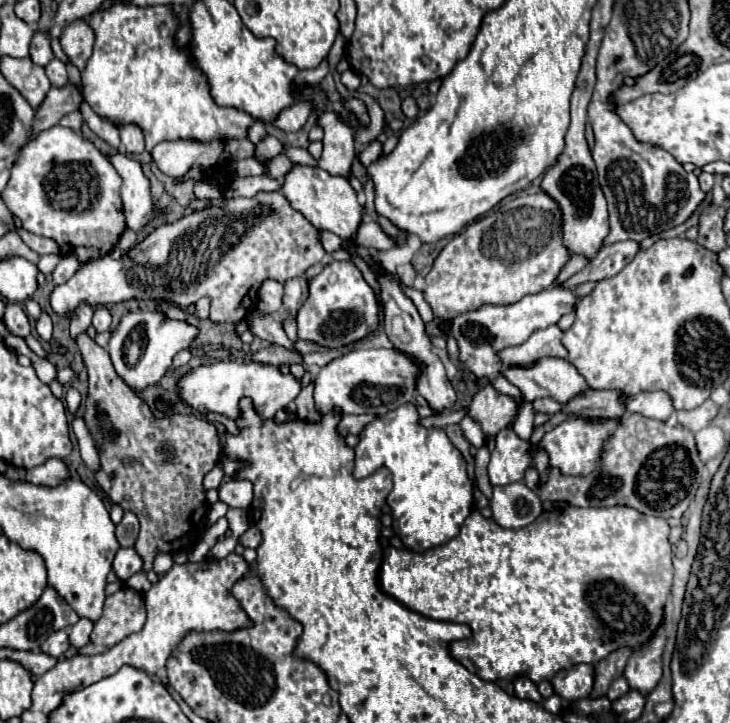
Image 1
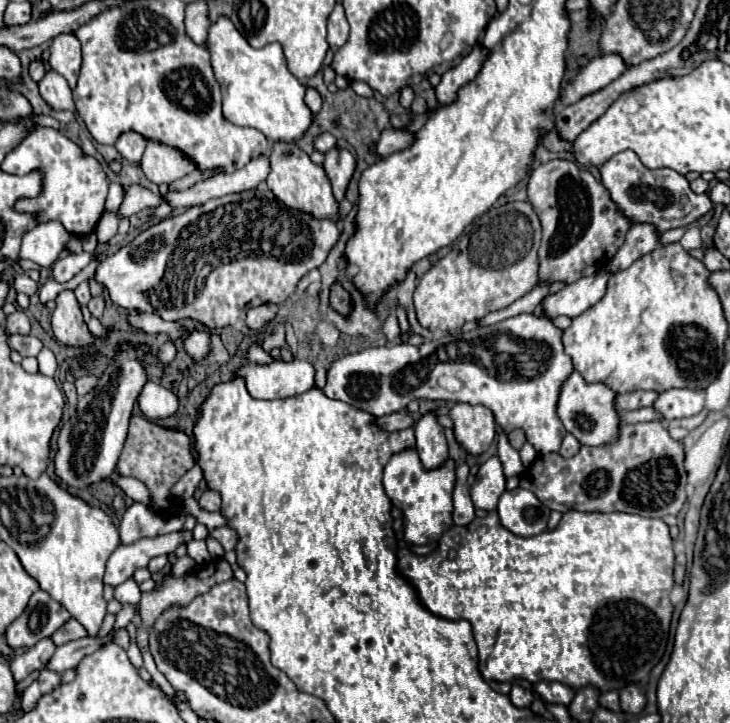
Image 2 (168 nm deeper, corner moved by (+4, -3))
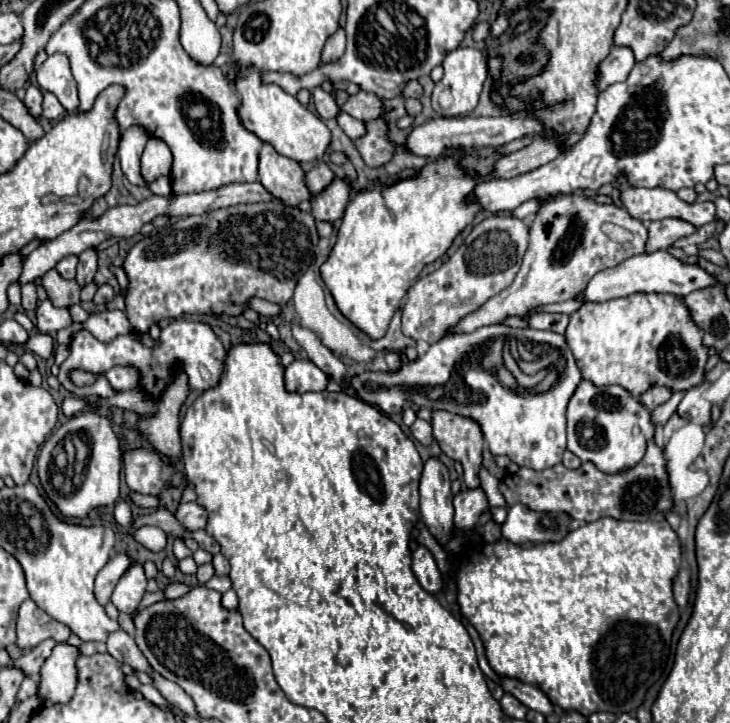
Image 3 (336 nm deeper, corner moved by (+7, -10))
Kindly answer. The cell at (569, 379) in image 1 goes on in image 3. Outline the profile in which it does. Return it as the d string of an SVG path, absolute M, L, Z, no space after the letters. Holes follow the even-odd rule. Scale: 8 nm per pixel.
M582 380L568 404L568 450L580 460L592 462L604 474L620 474L634 468L646 454L646 442L654 438L650 410L620 386L598 388Z

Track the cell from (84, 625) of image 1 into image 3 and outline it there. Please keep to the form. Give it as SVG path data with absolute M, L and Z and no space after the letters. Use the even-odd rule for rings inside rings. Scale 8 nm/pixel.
M44 640L36 648L24 652L18 660L14 660L12 666L18 668L18 670L22 670L26 676L36 676L38 670L40 670L40 666L42 666L42 662L48 658L48 654L52 652L54 646L56 646L54 640Z

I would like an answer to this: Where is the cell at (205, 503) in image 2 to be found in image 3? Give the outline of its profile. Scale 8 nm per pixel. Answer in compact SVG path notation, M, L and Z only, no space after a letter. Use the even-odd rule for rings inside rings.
M196 502L180 504L178 510L174 512L174 516L182 524L182 528L188 530L188 532L202 530L206 526L206 518L208 518L208 514L204 514L204 508L198 506Z

